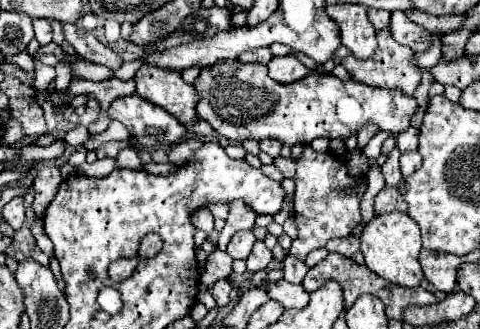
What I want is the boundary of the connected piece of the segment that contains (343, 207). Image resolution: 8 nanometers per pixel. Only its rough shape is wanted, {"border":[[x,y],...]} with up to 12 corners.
{"border":[[310,145],[296,163],[290,253],[304,261],[362,223],[366,191]]}

